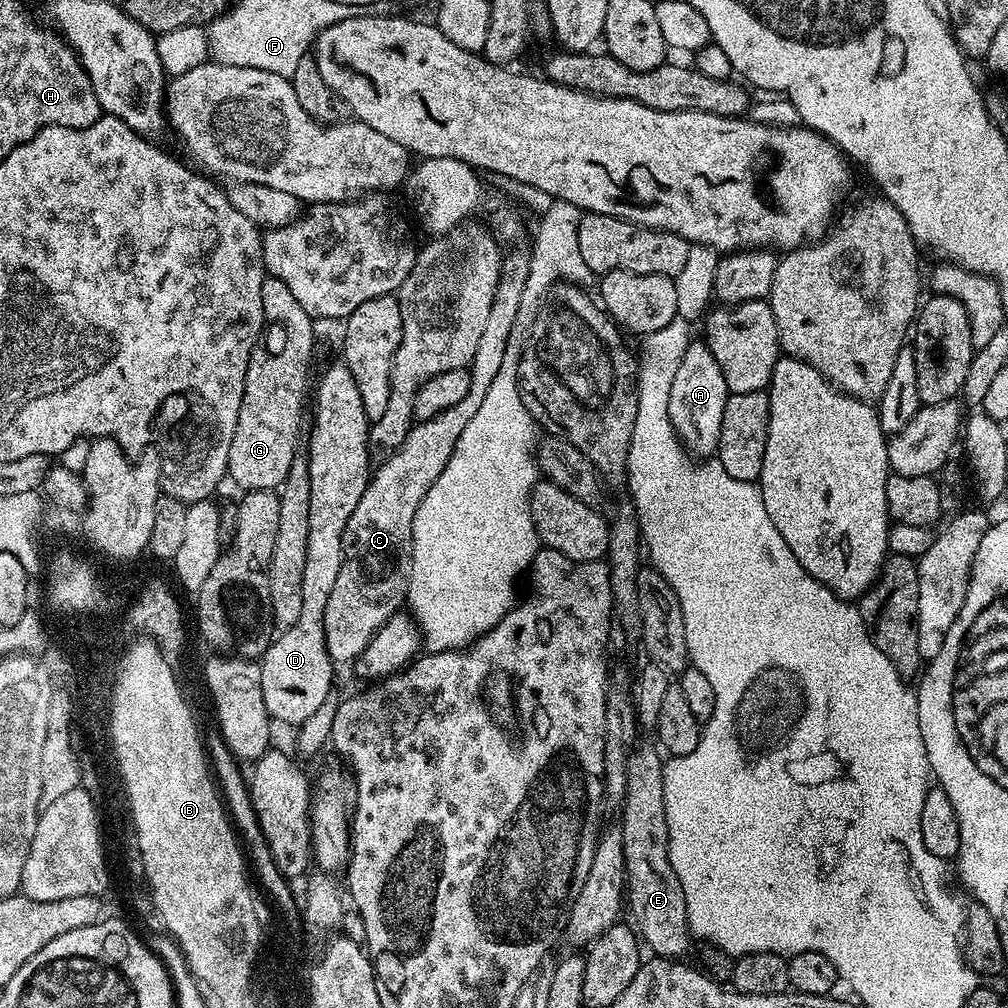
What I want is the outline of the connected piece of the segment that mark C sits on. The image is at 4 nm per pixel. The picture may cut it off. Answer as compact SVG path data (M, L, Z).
M448 409L442 410L431 420L421 420L413 423L408 437L402 446L387 457L388 460L380 469L371 473L366 490L362 494L362 502L354 506L354 514L350 514L350 522L346 522L346 530L342 534L343 560L341 569L338 570L337 581L329 591L329 600L324 610L325 646L333 665L351 665L366 650L366 646L374 638L382 625L390 617L397 615L402 596L396 591L401 591L407 585L412 571L412 527L414 514L418 514L418 506L422 498L430 490L430 486L442 474L458 438L466 430L464 416L448 416Z

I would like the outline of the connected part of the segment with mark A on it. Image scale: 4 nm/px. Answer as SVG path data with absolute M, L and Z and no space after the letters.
M693 339L682 354L682 362L674 374L668 399L668 416L679 435L700 448L715 449L720 443L722 414L726 410L729 395L726 378L722 378L722 370L718 362L714 362L714 354L708 349L707 343L703 339Z

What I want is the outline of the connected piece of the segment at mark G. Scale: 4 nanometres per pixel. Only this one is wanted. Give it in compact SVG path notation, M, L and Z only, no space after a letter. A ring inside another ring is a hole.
M275 278L262 282L264 330L246 366L246 382L238 422L234 426L234 442L230 442L227 475L240 490L266 492L279 489L298 454L300 415L304 412L304 391L309 391L308 362L312 358L313 317L302 310L302 302L294 298L290 286Z

